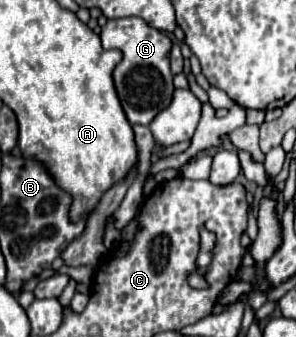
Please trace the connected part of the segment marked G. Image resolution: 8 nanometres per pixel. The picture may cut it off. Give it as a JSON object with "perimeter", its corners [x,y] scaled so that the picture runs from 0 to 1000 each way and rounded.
{"perimeter":[[[409,50],[368,56],[341,86],[348,145],[402,145],[416,157],[416,181],[389,199],[382,234],[409,294],[409,312],[443,365],[503,371],[584,294],[584,223],[571,211],[571,151],[578,116],[537,92],[503,80],[476,50]]]}

